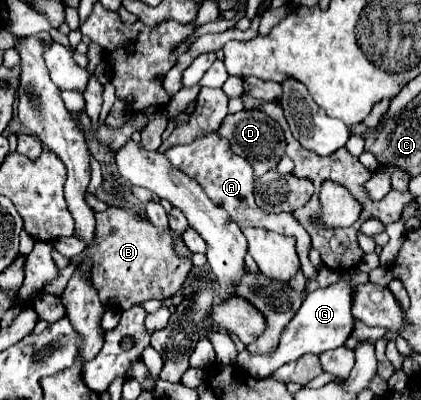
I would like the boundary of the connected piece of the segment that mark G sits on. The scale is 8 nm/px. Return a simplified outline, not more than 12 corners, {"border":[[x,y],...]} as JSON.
{"border":[[348,272],[308,292],[268,354],[238,354],[252,378],[270,378],[304,354],[346,342],[354,318]]}

